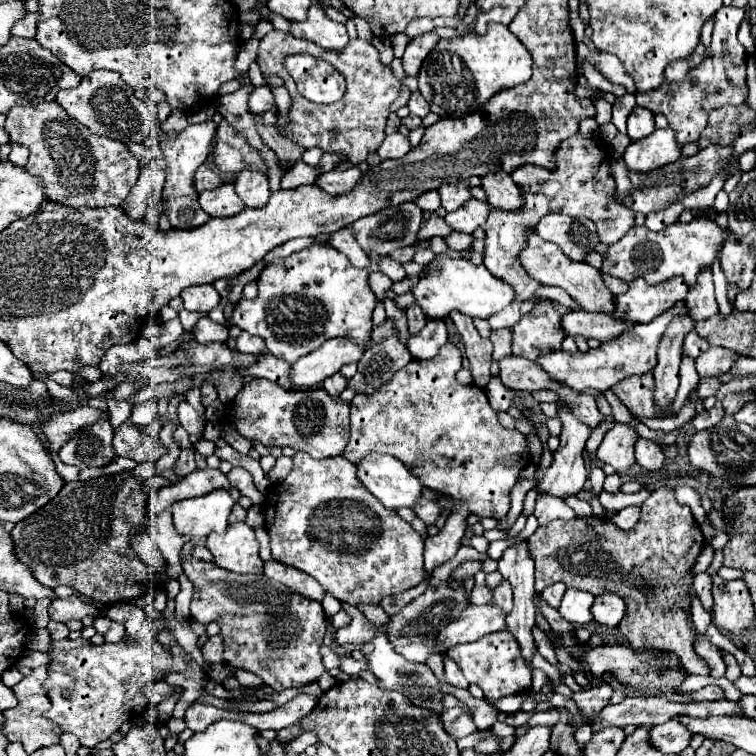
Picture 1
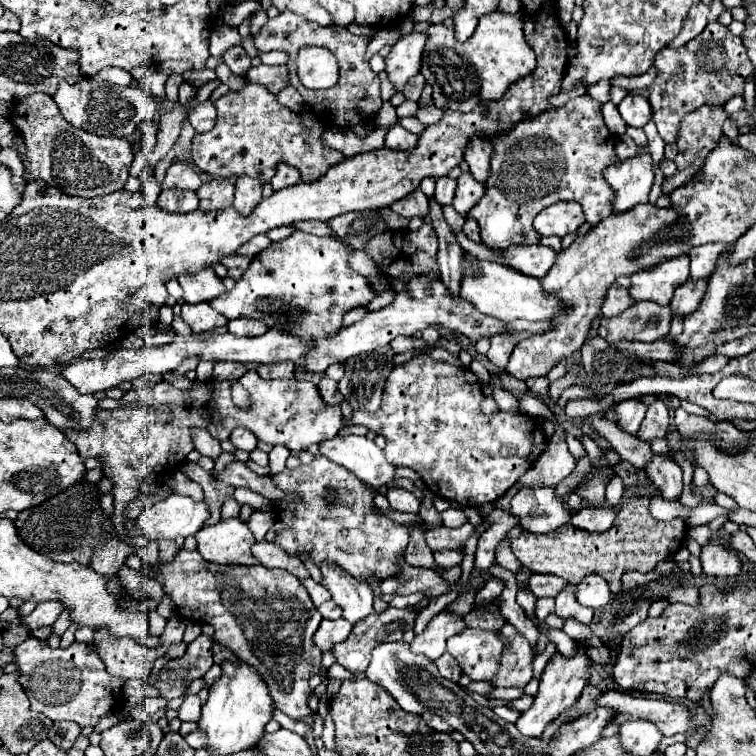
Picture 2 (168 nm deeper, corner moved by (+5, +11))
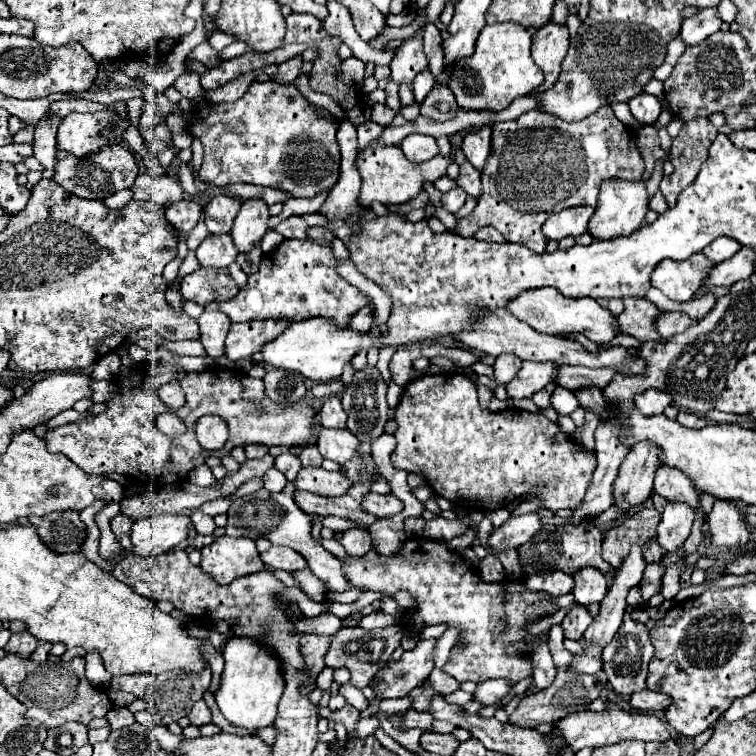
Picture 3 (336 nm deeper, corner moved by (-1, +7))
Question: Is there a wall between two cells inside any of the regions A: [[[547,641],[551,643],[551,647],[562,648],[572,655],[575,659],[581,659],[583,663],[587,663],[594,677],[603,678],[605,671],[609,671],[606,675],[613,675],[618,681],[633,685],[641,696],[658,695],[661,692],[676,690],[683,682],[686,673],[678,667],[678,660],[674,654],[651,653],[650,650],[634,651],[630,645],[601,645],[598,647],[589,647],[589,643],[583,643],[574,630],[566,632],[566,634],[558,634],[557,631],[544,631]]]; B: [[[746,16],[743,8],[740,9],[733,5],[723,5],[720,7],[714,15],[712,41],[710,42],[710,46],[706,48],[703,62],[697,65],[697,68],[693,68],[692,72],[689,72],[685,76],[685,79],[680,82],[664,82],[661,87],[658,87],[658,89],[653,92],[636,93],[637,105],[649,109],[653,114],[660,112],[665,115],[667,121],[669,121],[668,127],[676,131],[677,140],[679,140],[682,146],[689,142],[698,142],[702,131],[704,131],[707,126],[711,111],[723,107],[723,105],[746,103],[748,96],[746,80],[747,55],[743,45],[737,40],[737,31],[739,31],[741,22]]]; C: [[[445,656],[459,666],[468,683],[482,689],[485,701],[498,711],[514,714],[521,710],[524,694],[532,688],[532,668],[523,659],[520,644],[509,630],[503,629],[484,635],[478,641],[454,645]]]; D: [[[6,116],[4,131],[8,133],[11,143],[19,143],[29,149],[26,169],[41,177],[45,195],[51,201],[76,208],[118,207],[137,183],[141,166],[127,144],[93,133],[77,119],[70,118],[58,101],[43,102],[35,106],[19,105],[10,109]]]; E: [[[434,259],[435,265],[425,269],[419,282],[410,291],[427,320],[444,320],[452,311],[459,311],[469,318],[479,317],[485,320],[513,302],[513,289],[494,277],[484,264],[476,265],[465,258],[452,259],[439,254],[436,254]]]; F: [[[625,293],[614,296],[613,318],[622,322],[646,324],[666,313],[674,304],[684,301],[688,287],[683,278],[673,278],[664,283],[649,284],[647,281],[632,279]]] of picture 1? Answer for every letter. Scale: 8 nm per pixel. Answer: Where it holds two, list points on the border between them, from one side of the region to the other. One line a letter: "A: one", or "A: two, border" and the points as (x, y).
A: one
B: one
C: two, border (523, 694), (511, 693), (504, 696), (494, 705)
D: one
E: one
F: one

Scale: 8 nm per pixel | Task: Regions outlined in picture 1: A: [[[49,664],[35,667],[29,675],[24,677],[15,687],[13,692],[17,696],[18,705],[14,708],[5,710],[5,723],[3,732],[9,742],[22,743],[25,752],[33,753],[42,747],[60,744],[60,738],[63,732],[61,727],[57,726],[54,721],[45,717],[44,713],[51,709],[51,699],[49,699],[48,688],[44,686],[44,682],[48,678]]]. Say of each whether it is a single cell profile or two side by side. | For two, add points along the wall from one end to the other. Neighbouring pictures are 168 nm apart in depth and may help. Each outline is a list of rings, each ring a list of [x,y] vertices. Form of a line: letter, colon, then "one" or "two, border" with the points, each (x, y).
A: one

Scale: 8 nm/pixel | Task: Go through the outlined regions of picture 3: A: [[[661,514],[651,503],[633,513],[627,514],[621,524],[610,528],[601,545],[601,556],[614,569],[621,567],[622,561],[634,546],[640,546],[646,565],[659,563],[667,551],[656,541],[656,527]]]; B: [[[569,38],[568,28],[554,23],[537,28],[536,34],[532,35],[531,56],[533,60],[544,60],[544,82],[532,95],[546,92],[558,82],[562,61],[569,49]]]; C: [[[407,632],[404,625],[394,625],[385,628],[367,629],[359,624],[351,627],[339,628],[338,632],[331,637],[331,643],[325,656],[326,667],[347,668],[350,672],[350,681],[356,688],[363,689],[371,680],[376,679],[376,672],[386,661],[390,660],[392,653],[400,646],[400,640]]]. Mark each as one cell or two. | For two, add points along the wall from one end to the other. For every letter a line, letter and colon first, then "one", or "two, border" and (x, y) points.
A: one
B: one
C: one

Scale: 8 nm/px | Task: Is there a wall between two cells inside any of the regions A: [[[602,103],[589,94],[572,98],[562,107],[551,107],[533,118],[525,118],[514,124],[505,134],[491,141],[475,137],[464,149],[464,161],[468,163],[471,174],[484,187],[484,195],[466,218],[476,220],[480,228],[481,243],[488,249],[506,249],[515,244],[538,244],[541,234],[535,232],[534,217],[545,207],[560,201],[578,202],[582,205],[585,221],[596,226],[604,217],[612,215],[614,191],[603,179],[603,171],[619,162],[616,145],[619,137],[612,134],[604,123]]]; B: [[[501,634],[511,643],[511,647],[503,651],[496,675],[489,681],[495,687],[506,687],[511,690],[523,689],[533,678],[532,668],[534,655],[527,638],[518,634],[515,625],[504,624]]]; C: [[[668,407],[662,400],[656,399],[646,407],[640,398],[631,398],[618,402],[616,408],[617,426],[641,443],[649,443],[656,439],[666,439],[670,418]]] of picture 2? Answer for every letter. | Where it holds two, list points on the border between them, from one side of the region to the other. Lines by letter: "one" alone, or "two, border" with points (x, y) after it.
A: two, border (491, 140), (492, 155), (489, 160), (489, 173), (484, 184)
B: one
C: two, border (647, 407), (641, 421), (635, 435)

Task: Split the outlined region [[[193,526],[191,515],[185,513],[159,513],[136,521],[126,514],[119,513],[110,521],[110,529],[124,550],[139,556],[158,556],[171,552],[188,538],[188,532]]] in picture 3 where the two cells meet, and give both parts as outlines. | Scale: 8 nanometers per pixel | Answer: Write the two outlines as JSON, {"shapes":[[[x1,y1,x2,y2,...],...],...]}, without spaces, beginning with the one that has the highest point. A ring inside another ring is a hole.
{"shapes":[[[119,513,110,521,110,529,112,529,120,545,122,545,124,550,128,553,133,553,133,546,130,538,130,531,133,525,134,520,123,513]],[[159,513,134,521,130,531,133,555,158,556,171,552,188,538,194,526,191,515]]]}

